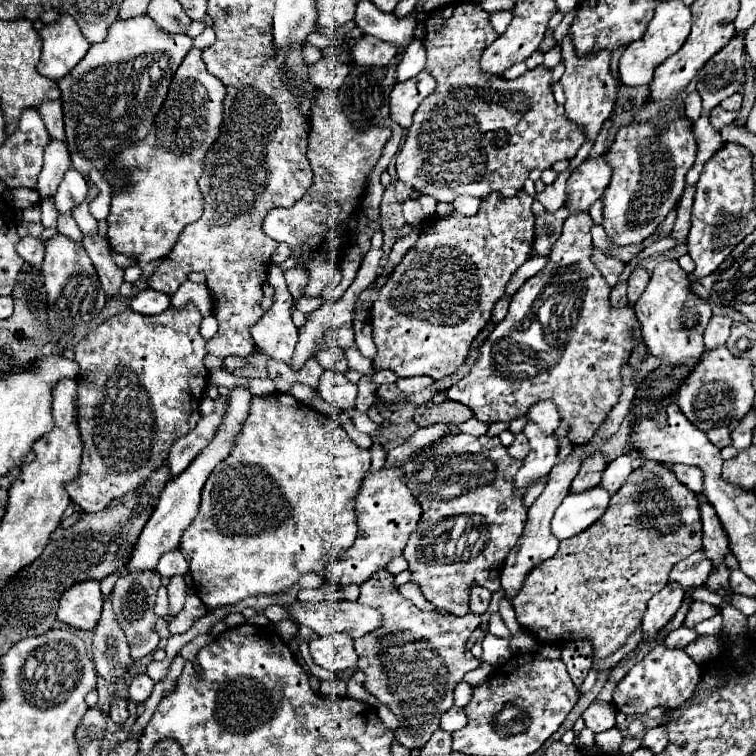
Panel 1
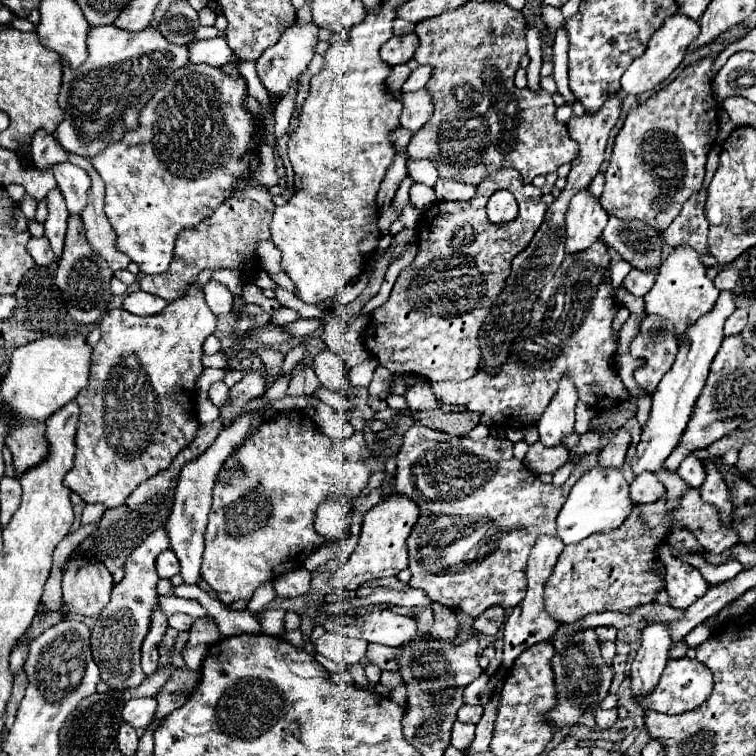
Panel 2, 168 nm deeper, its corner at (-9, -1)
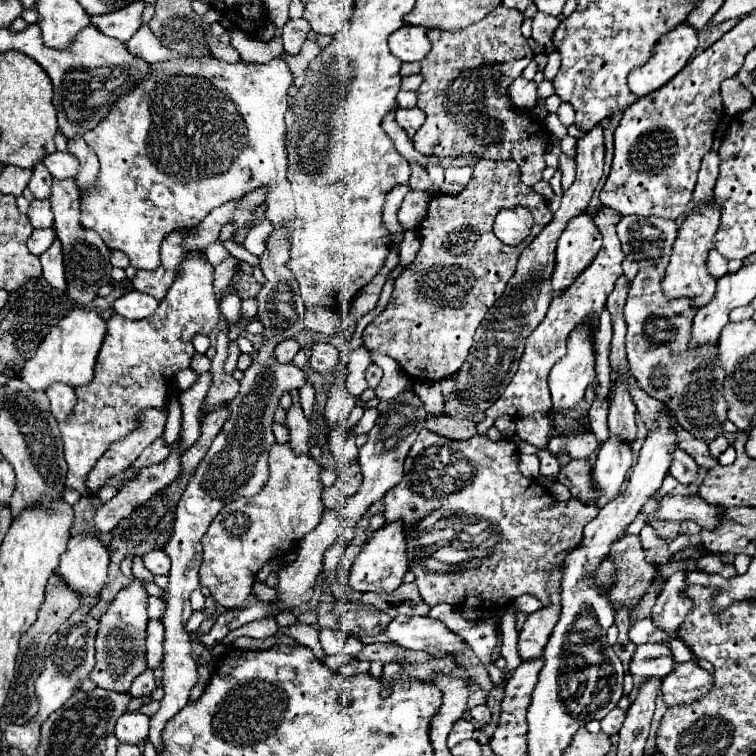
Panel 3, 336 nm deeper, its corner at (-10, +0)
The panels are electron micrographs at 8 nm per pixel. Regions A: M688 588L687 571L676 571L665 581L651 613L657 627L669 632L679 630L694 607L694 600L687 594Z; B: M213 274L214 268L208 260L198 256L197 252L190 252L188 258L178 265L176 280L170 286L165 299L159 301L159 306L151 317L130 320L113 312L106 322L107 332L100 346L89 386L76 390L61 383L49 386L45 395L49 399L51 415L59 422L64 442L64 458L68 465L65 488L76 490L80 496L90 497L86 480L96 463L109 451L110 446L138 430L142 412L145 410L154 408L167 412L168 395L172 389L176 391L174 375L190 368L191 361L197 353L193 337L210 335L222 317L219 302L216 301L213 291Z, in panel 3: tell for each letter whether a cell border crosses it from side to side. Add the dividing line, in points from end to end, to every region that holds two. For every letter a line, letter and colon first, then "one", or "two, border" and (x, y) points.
A: one
B: two, border (75, 390), (76, 401), (73, 411), (68, 418), (59, 422)

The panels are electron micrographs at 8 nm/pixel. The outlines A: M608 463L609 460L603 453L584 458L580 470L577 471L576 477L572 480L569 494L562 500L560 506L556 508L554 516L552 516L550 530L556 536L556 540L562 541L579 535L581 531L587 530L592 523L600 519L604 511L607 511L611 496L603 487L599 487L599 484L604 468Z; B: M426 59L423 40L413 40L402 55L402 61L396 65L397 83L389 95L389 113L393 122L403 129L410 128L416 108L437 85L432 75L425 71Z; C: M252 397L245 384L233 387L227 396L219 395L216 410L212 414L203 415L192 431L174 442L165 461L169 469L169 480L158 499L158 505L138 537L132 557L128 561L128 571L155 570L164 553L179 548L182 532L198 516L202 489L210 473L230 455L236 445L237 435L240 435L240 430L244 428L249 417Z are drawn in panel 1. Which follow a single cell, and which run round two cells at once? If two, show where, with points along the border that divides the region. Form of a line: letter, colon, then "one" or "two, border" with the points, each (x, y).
A: two, border (598, 486), (583, 490), (569, 493)
B: two, border (424, 70), (410, 77), (397, 82)
C: two, border (227, 396), (226, 408), (207, 444), (190, 461), (186, 468), (169, 480)

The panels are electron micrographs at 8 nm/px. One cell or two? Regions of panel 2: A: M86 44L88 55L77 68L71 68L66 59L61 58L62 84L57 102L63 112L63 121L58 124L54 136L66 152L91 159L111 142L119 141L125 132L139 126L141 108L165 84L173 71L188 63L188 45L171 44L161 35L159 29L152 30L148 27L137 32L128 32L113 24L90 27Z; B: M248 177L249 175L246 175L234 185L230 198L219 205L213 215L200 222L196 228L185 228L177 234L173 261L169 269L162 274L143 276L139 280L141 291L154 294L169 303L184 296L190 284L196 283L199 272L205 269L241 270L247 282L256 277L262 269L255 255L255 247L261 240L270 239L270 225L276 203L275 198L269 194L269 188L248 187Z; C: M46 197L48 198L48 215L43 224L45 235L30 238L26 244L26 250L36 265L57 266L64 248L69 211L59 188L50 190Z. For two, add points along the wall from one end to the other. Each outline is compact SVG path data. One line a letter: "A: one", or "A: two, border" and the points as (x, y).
A: one
B: one
C: two, border (44, 236), (48, 239), (52, 250), (52, 264)

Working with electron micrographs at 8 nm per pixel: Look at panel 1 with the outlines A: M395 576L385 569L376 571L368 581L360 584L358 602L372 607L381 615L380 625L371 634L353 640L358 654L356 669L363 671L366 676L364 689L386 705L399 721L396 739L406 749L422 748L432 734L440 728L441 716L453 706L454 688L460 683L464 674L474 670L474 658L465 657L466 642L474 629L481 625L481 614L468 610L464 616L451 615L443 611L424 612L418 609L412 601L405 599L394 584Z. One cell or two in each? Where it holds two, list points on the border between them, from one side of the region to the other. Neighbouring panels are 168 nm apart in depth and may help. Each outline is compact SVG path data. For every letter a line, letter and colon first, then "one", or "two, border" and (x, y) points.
A: one

